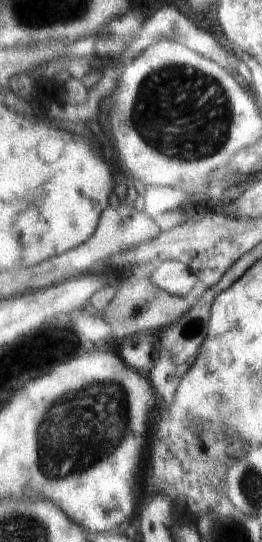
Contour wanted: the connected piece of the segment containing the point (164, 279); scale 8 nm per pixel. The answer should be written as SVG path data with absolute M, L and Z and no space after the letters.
M165 260L150 277L162 290L184 298L200 279L187 264L175 260Z

